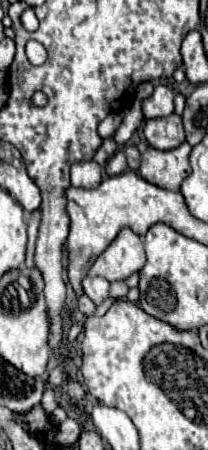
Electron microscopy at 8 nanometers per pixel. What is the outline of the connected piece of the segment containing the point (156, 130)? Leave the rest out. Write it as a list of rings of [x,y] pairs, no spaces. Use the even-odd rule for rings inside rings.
[[[172,113],[168,117],[160,117],[160,119],[150,119],[146,121],[144,125],[144,135],[148,139],[148,143],[154,147],[154,149],[174,149],[178,147],[180,143],[186,141],[186,135],[184,135],[184,127],[182,127],[182,117]],[[168,123],[176,125],[176,131],[174,133],[168,133]]]

